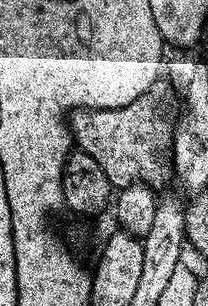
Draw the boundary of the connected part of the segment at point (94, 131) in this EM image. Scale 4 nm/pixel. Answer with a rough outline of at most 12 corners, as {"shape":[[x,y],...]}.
{"shape":[[165,84],[77,108],[74,143],[112,189],[172,179]]}

